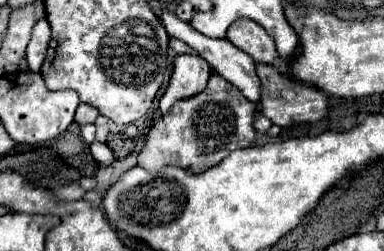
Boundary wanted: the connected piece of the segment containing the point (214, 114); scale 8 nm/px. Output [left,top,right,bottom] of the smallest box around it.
[137,74,257,174]

